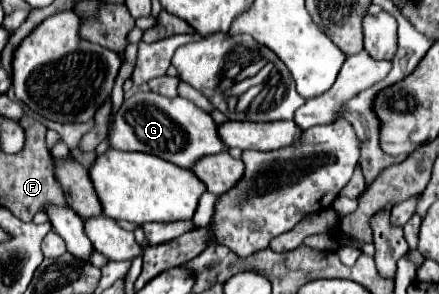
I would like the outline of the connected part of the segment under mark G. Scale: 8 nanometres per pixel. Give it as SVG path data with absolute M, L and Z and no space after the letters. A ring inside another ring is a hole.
M136 92L128 100L124 100L114 118L108 140L110 146L116 150L150 152L182 168L192 168L204 156L230 150L222 142L218 126L210 114L198 110L186 98L166 98L156 92Z

